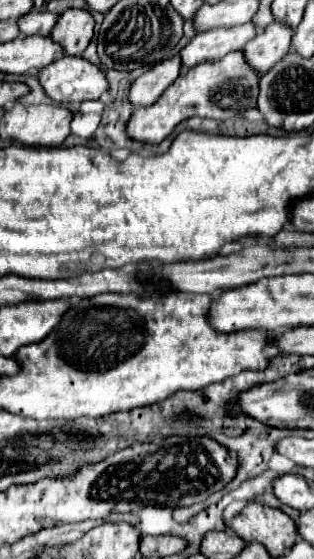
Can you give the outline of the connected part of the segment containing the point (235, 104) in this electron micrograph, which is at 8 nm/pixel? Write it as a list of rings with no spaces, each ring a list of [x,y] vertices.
[[[243,51],[227,53],[221,61],[199,63],[189,71],[183,71],[179,79],[149,107],[137,107],[131,121],[127,123],[127,133],[131,139],[145,143],[161,143],[171,131],[189,117],[207,117],[227,121],[243,115],[247,109],[257,107],[261,75],[249,67]]]

